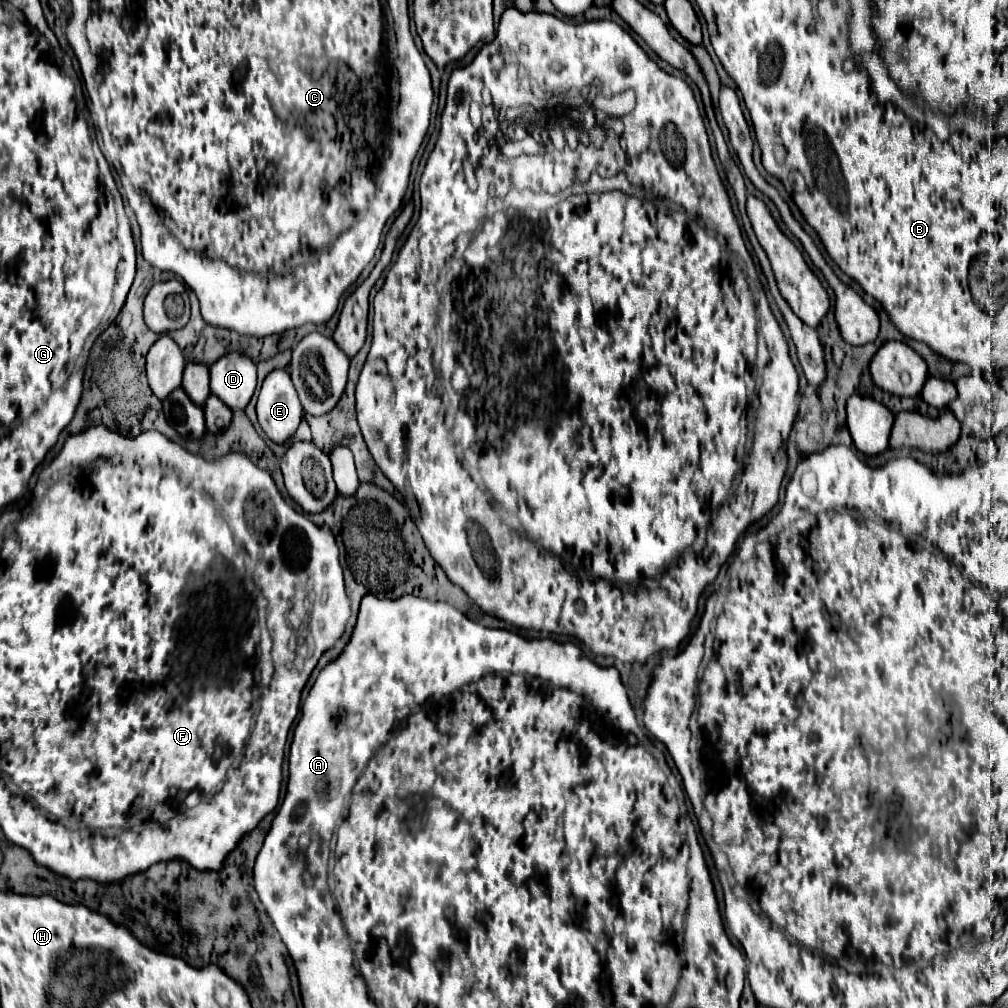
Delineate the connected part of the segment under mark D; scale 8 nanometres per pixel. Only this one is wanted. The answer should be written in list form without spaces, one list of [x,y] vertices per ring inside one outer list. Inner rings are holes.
[[[230,352],[210,366],[210,390],[230,410],[244,410],[256,388],[256,364]]]

